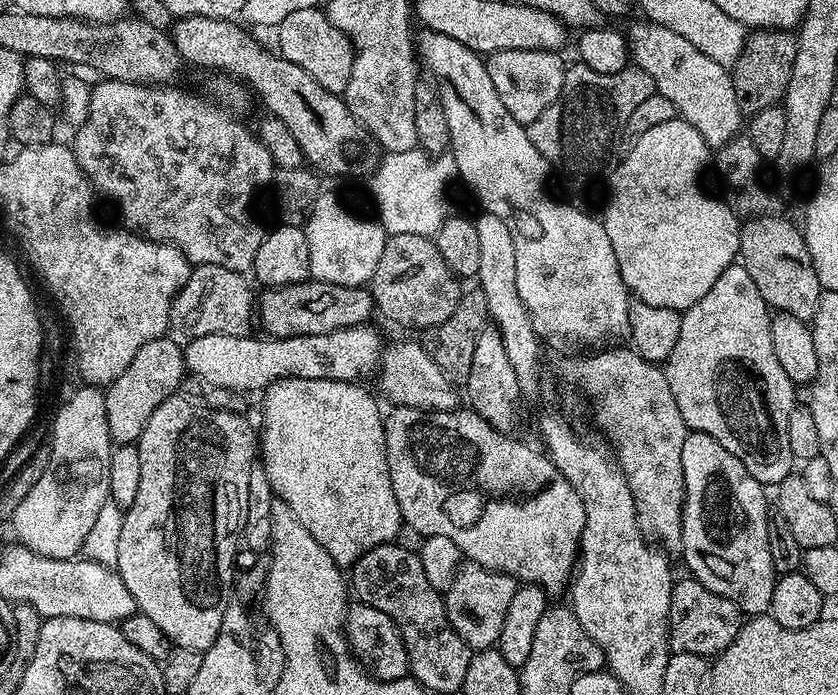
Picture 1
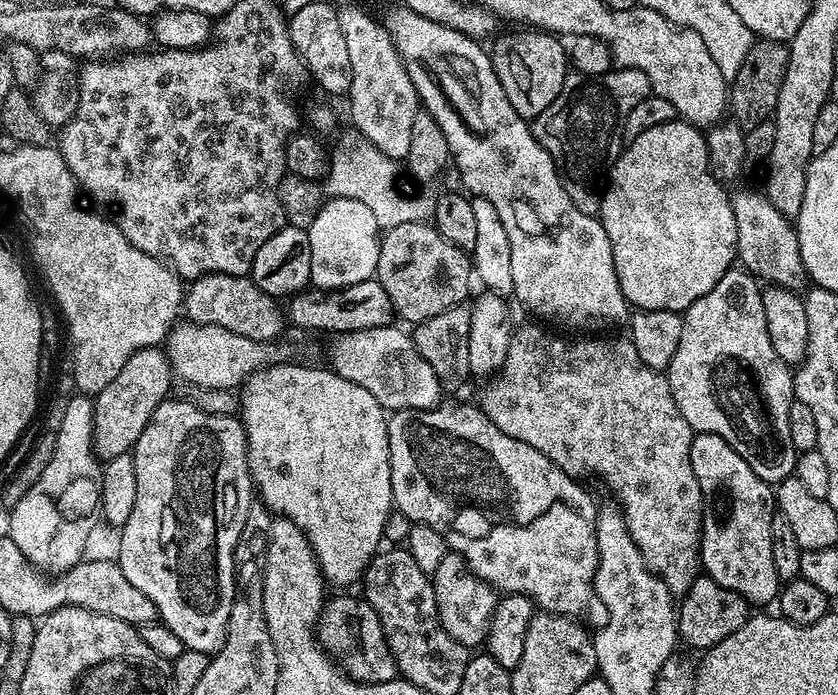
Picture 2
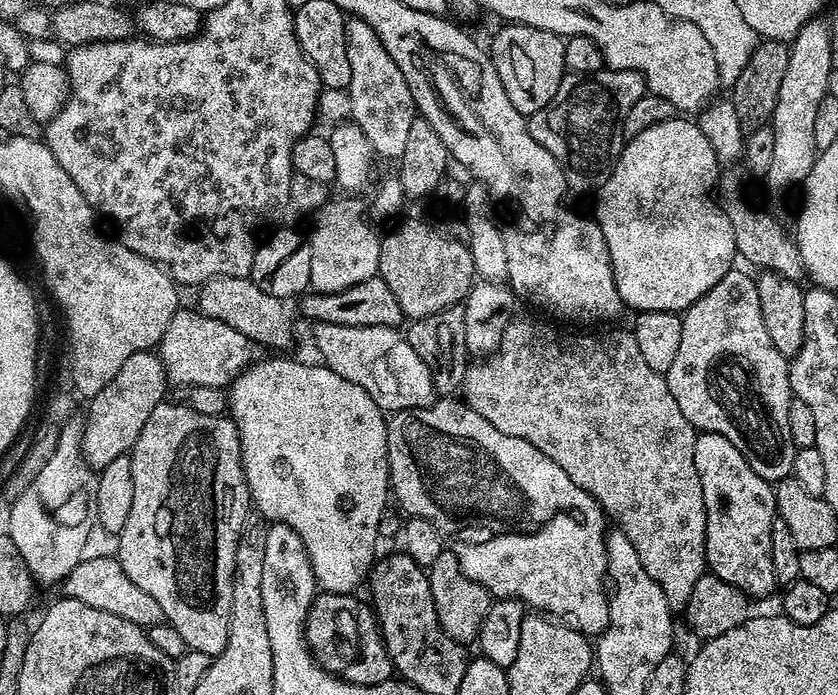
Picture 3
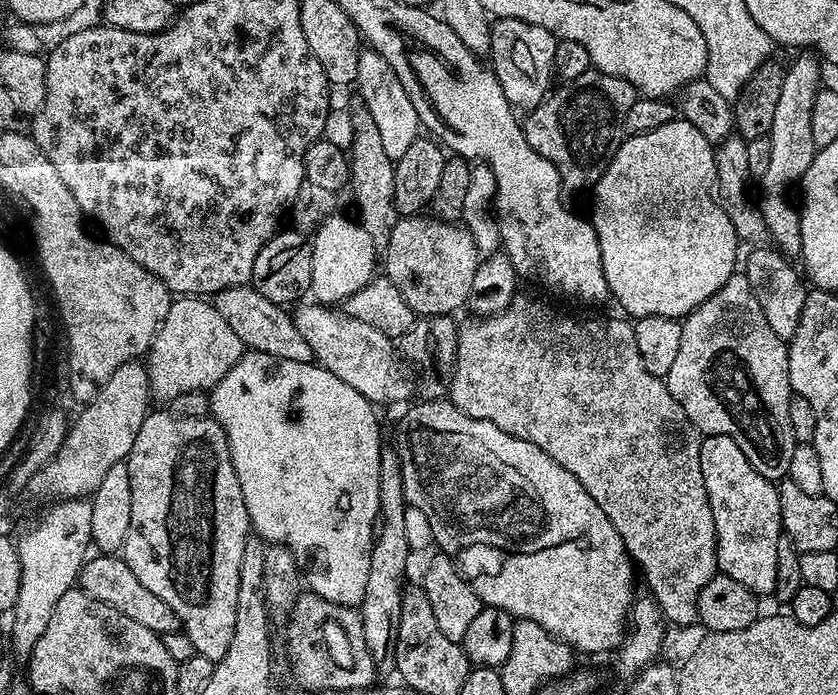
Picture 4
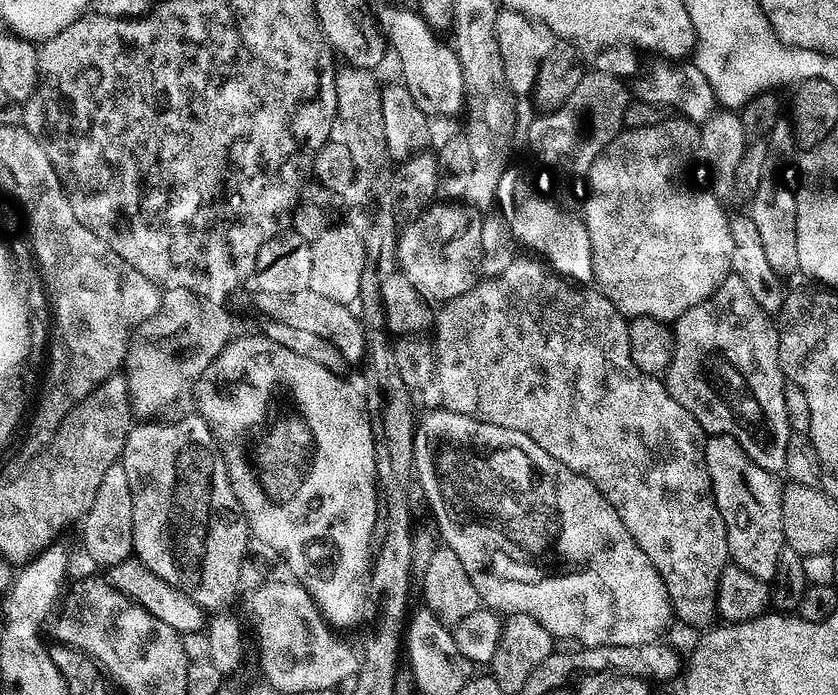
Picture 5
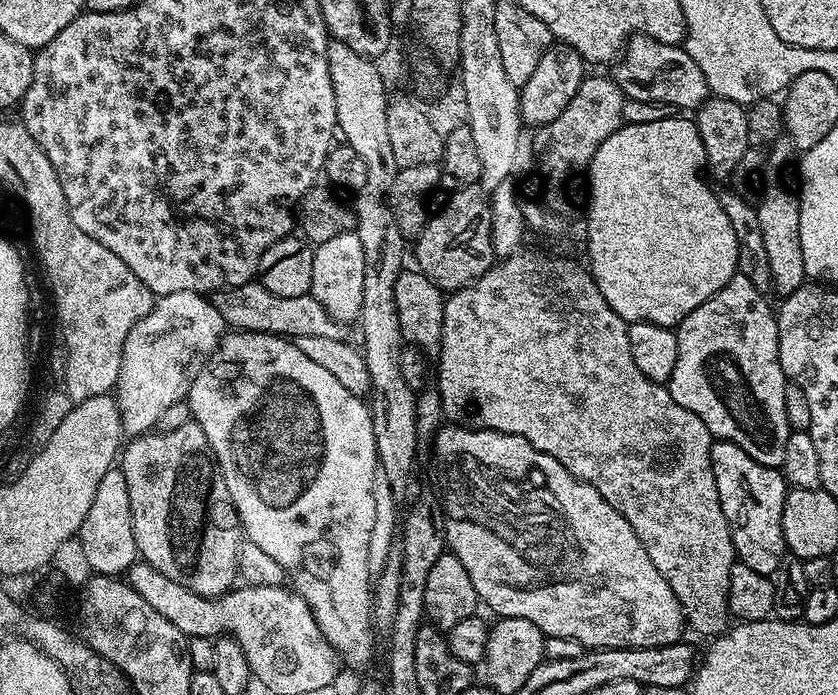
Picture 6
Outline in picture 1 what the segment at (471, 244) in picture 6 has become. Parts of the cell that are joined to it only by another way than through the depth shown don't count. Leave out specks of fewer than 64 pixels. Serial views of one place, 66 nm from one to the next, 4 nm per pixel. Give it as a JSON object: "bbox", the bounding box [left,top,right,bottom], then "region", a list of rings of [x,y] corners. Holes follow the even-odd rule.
{"bbox":[370,234,462,330],"region":[[[418,234],[389,235],[384,241],[378,270],[374,270],[370,291],[374,308],[388,320],[404,328],[427,330],[446,322],[458,306],[462,295],[461,281],[439,253],[435,239]]]}

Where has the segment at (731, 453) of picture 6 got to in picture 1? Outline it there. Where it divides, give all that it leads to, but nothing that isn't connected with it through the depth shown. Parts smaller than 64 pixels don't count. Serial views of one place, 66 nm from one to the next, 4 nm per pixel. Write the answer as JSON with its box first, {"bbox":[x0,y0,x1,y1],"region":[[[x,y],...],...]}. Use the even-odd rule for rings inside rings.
{"bbox":[680,431,778,617],"region":[[[689,431],[686,442],[682,442],[682,470],[684,471],[684,509],[682,510],[682,542],[680,552],[684,556],[684,564],[689,568],[691,579],[702,582],[706,590],[714,590],[714,594],[722,594],[722,598],[730,598],[740,607],[741,613],[749,617],[768,612],[770,598],[774,594],[778,574],[772,565],[770,542],[768,541],[768,521],[770,519],[770,496],[765,485],[760,484],[710,434]]]}

